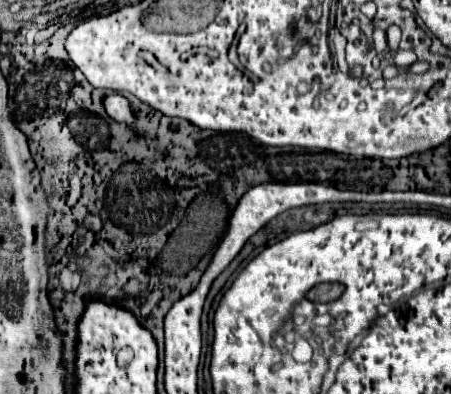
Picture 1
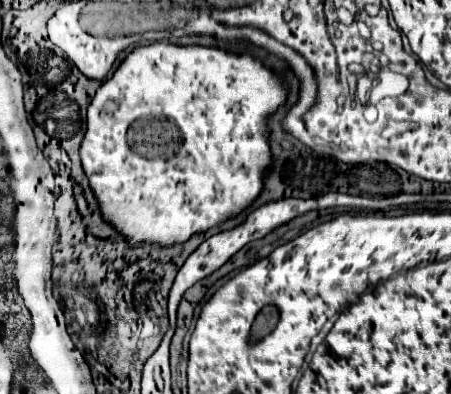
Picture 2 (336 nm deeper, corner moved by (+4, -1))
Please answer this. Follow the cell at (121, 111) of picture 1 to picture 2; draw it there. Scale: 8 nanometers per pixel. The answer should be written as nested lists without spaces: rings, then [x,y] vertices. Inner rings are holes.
[[[154,42],[146,46],[136,46],[116,68],[110,80],[106,80],[94,94],[88,106],[88,120],[86,120],[86,134],[80,144],[80,158],[82,158],[82,168],[84,174],[88,176],[90,188],[94,192],[94,198],[98,202],[102,220],[112,226],[128,244],[128,248],[136,248],[140,244],[156,244],[156,246],[174,246],[174,244],[184,244],[190,240],[194,234],[202,234],[214,226],[220,226],[220,222],[236,218],[240,212],[244,212],[262,192],[264,178],[274,166],[274,154],[270,148],[270,126],[268,118],[284,106],[288,100],[288,88],[284,86],[284,80],[280,74],[276,74],[270,66],[262,64],[254,54],[250,52],[226,52],[218,48],[208,48],[202,44],[190,44],[190,46],[180,46],[180,44],[170,44],[170,42]],[[196,194],[204,194],[204,198],[212,196],[210,200],[204,200],[204,206],[184,206],[184,200],[194,200]]]

